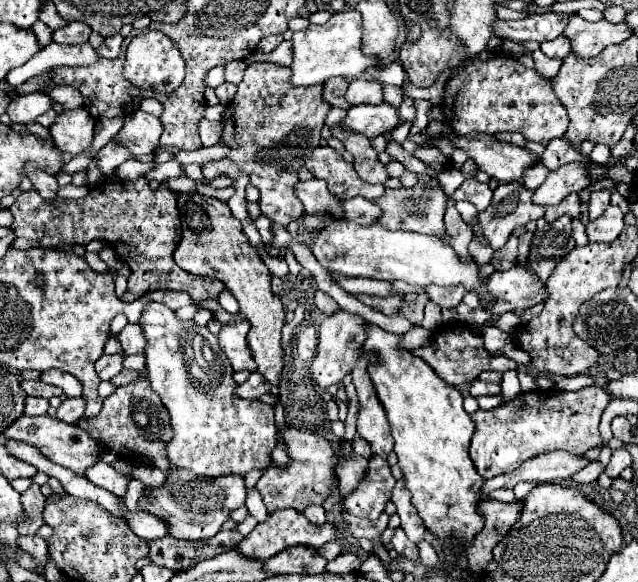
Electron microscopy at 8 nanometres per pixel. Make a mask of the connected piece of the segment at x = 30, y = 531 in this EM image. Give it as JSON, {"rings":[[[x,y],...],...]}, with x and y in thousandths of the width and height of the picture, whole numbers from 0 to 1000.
{"rings":[[[50,830],[50,833],[44,837],[44,844],[34,847],[34,871],[38,871],[38,878],[41,878],[44,892],[47,892],[44,902],[31,902],[31,905],[28,905],[28,916],[31,916],[34,923],[50,923],[50,919],[56,919],[56,912],[69,902],[69,895],[66,895],[69,861],[72,861],[72,854],[63,847],[63,833],[56,833],[56,830]]]}

